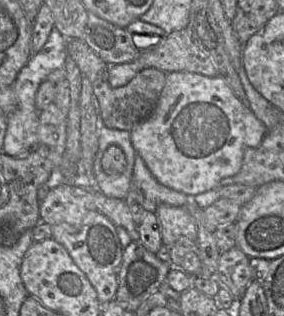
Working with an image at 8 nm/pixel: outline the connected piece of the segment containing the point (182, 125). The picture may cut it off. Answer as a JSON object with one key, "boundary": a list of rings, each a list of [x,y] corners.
{"boundary":[[[169,72],[166,73],[164,88],[162,89],[154,110],[148,118],[136,124],[130,131],[130,138],[136,154],[142,158],[147,168],[154,178],[162,185],[182,192],[186,195],[194,196],[211,189],[217,188],[219,182],[229,176],[237,174],[241,167],[245,148],[258,146],[265,137],[268,129],[255,116],[249,106],[244,105],[233,93],[231,88],[220,77],[207,77],[202,74],[192,72]]]}

